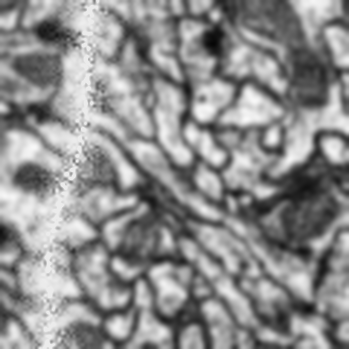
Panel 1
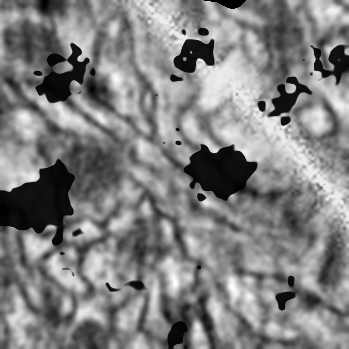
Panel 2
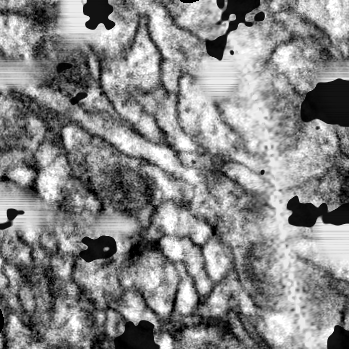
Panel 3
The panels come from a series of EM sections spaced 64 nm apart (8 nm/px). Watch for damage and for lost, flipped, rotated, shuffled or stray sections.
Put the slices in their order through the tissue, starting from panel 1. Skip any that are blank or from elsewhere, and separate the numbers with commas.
1, 2, 3

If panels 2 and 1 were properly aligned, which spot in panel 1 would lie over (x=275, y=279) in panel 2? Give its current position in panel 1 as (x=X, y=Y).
(x=270, y=284)

